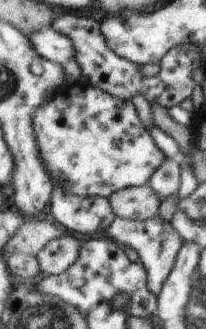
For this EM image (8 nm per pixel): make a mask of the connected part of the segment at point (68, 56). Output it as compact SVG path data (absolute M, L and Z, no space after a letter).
M44 27L36 33L32 33L29 39L36 47L38 54L49 61L60 63L61 66L70 61L77 61L74 41L56 29Z

